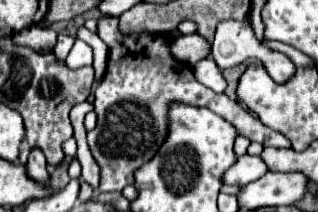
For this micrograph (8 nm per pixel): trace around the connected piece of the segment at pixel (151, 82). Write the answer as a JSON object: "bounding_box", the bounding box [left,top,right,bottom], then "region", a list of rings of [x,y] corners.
{"bounding_box":[87,17,291,191],"region":[[[101,17],[97,25],[97,35],[107,43],[107,71],[103,81],[95,89],[95,113],[97,127],[87,131],[87,143],[101,167],[101,191],[123,191],[123,187],[133,185],[133,173],[151,161],[161,149],[165,137],[169,135],[169,105],[185,103],[207,107],[237,129],[237,135],[247,137],[249,141],[261,143],[263,147],[281,147],[287,149],[291,143],[277,131],[265,127],[255,115],[243,109],[237,101],[229,99],[223,93],[215,93],[195,81],[191,67],[173,59],[169,53],[169,37],[145,35],[141,39],[125,37],[117,29],[117,17]]]}

